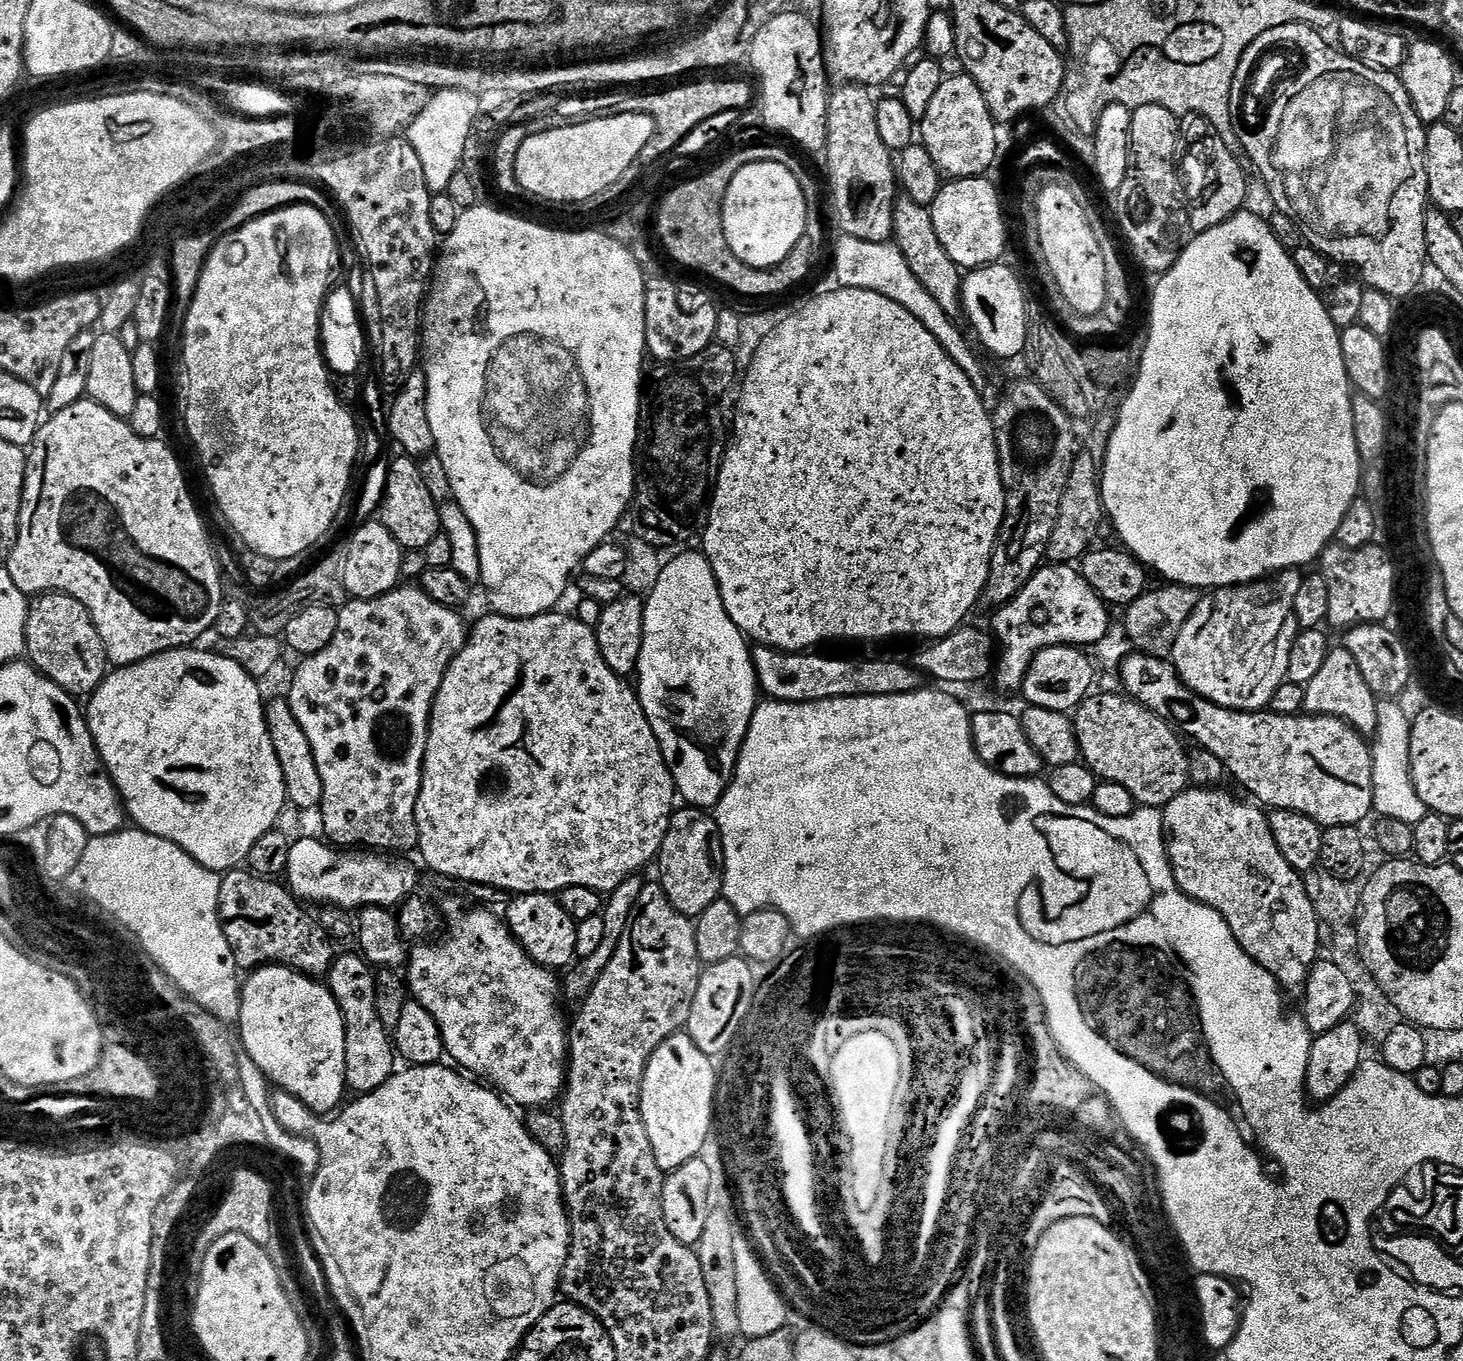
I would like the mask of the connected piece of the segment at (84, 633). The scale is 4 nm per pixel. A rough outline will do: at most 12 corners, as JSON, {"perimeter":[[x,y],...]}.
{"perimeter":[[77,596],[31,609],[29,653],[73,694],[95,693],[108,648]]}

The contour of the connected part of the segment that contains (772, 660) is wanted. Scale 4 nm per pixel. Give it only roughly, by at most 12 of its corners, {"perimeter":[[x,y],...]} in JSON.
{"perimeter":[[764,650],[761,689],[786,704],[910,694],[900,660]]}

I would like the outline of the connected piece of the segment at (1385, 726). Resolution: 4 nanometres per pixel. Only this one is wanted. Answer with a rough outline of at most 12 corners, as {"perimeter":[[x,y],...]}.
{"perimeter":[[1377,711],[1373,811],[1414,826],[1429,815],[1412,779],[1412,726]]}

